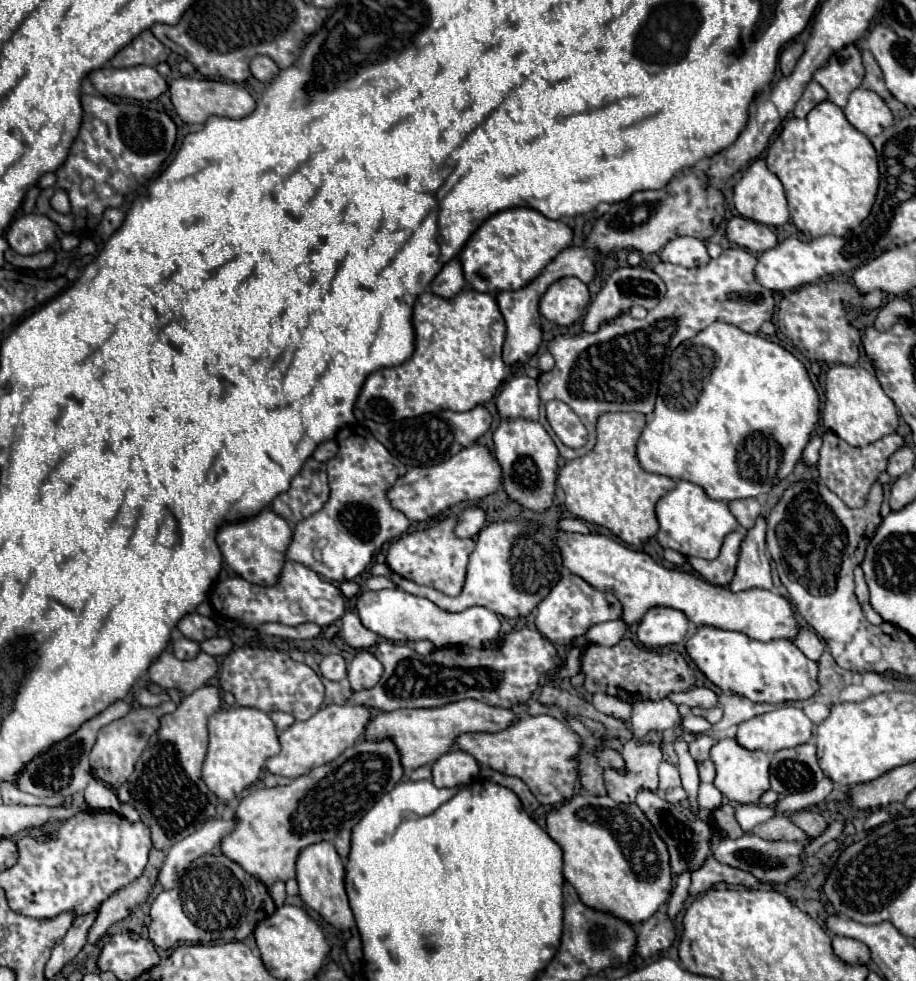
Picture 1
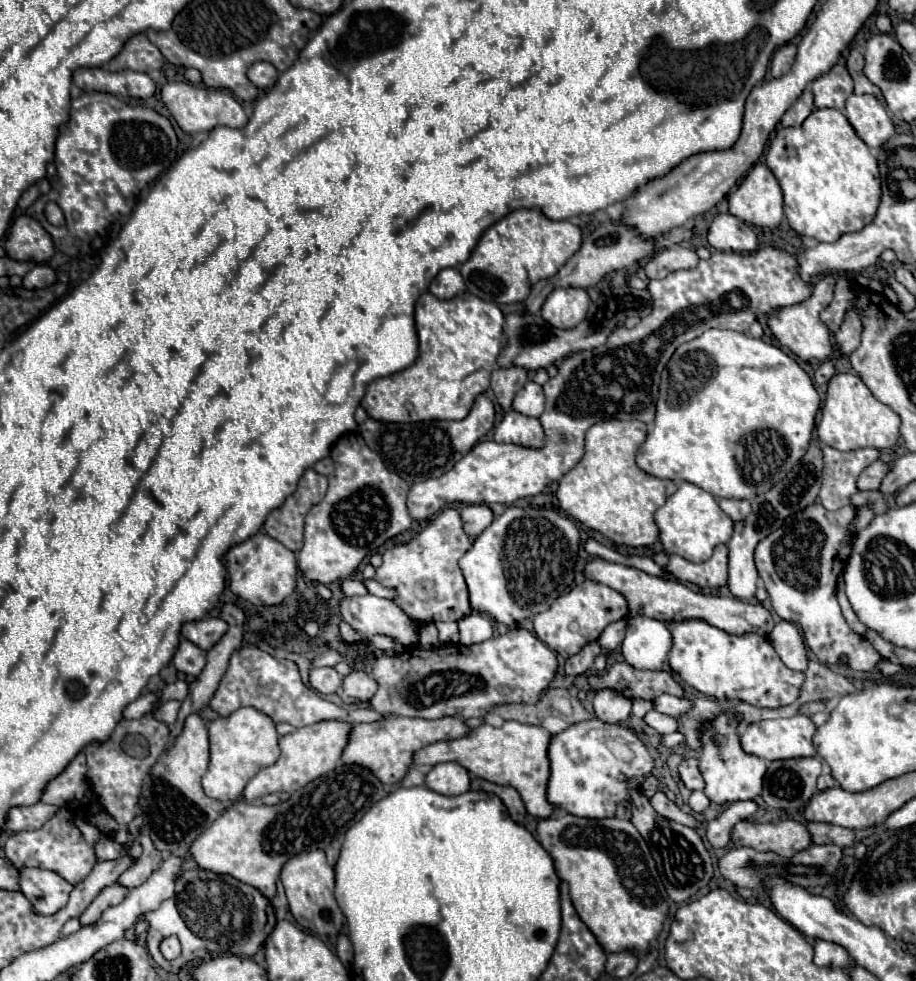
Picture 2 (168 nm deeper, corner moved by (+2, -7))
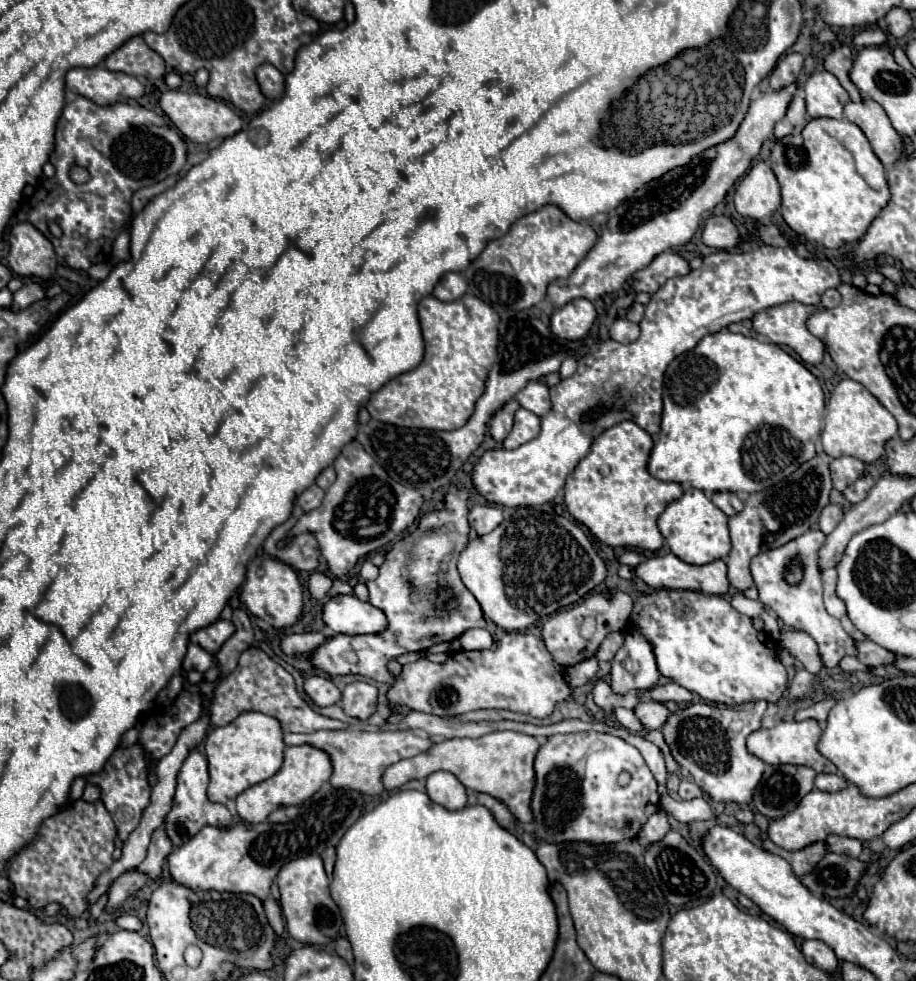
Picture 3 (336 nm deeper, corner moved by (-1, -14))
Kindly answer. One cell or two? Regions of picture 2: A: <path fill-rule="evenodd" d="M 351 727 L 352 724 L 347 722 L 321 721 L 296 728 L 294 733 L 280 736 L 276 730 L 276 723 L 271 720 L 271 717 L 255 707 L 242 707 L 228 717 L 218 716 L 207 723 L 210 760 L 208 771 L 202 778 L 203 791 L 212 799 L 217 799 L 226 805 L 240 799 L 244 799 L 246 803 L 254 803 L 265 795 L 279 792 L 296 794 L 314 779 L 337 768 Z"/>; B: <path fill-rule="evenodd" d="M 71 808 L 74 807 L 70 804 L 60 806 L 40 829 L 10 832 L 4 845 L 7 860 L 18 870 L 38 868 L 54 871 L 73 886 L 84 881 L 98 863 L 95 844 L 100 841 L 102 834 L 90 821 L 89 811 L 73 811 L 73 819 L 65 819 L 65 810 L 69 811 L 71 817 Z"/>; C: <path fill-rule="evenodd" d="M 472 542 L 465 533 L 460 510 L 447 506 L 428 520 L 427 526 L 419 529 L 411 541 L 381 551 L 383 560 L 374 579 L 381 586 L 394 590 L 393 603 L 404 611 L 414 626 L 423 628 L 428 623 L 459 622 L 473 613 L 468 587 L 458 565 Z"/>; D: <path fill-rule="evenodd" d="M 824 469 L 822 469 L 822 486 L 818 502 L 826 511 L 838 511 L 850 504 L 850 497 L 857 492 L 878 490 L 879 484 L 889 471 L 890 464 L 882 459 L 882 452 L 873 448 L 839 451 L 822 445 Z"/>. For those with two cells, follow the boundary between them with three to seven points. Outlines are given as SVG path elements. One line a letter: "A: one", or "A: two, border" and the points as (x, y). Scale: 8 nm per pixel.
A: two, border (280, 736), (277, 742), (277, 760), (261, 768), (244, 785), (242, 798)
B: one
C: one
D: two, border (881, 459), (873, 460), (857, 476), (856, 488), (858, 491)

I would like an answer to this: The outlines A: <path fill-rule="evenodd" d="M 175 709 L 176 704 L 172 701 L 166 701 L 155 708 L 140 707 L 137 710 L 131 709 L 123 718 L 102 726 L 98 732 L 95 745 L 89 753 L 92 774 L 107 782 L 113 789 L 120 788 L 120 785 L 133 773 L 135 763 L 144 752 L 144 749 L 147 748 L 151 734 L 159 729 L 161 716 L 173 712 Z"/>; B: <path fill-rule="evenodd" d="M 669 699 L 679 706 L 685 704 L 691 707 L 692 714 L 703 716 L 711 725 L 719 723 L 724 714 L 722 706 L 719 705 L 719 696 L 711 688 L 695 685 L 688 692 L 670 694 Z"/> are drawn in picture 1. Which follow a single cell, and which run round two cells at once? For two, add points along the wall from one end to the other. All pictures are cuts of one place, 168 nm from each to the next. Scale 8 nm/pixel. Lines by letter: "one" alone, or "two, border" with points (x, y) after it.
A: one
B: two, border (718, 705), (706, 709), (697, 706), (691, 708)

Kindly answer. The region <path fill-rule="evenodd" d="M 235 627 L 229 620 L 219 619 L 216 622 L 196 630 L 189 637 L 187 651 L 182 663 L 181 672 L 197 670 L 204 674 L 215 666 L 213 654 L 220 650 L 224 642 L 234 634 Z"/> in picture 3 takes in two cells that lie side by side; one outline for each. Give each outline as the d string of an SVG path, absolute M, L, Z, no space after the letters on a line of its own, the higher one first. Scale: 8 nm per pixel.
M219 619L216 622L196 630L189 637L189 642L204 648L209 654L216 655L216 652L220 650L224 642L228 641L228 638L234 634L235 627L229 620Z
M187 643L187 651L182 663L181 672L183 674L188 671L197 670L204 674L207 670L215 666L213 654L206 652L204 648L196 645L195 643Z

